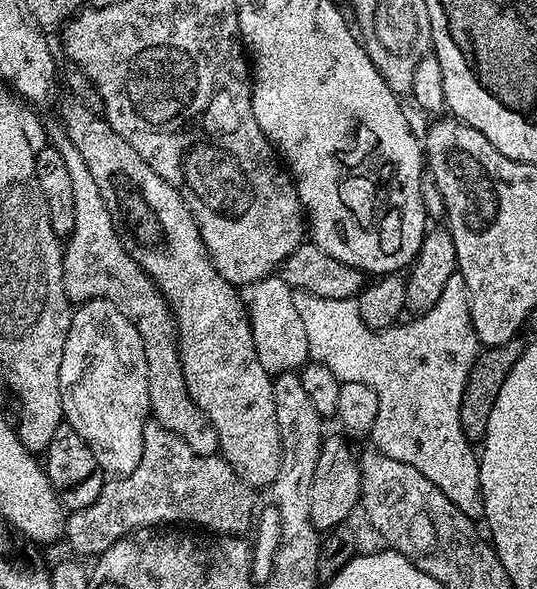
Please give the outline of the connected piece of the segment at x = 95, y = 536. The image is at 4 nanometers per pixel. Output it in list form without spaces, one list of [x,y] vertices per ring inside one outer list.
[[[150,419],[144,427],[144,451],[136,471],[132,471],[126,477],[107,480],[100,495],[96,495],[96,503],[92,503],[86,509],[73,510],[66,519],[64,541],[76,552],[94,559],[108,551],[108,547],[115,545],[121,537],[129,537],[139,529],[178,527],[181,526],[181,521],[186,527],[199,525],[202,528],[199,530],[210,535],[236,537],[245,534],[246,528],[251,528],[254,521],[255,496],[255,490],[242,482],[240,475],[236,475],[236,471],[226,462],[225,457],[205,457],[194,453],[192,447],[188,447],[188,443],[180,439],[180,435],[168,431],[157,421]]]

